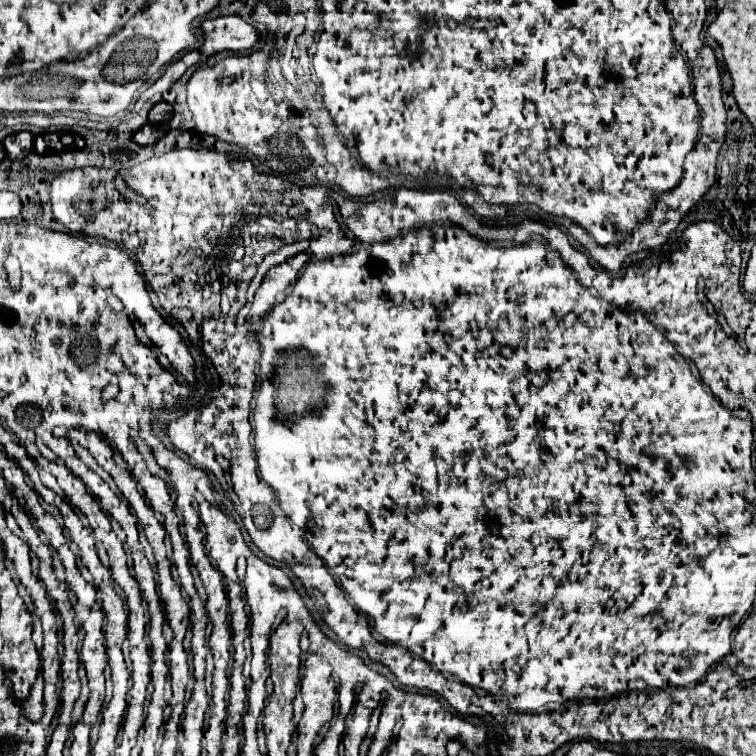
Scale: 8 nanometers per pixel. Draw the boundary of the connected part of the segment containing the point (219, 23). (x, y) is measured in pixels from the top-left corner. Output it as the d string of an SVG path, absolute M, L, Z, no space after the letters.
M220 16L202 24L204 46L200 52L212 56L218 52L250 50L258 42L258 30L240 16Z

